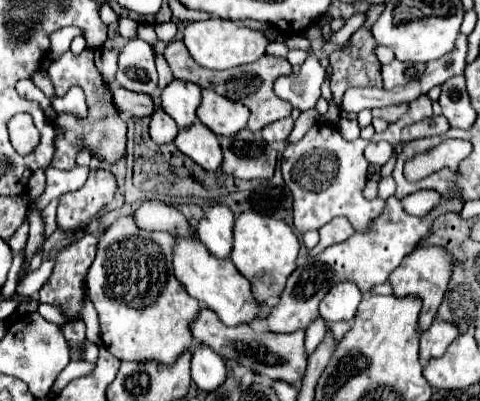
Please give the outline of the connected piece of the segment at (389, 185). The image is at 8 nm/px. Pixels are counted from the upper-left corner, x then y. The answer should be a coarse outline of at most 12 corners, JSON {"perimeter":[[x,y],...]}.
{"perimeter":[[379,180],[379,198],[387,200],[395,194],[395,180]]}

